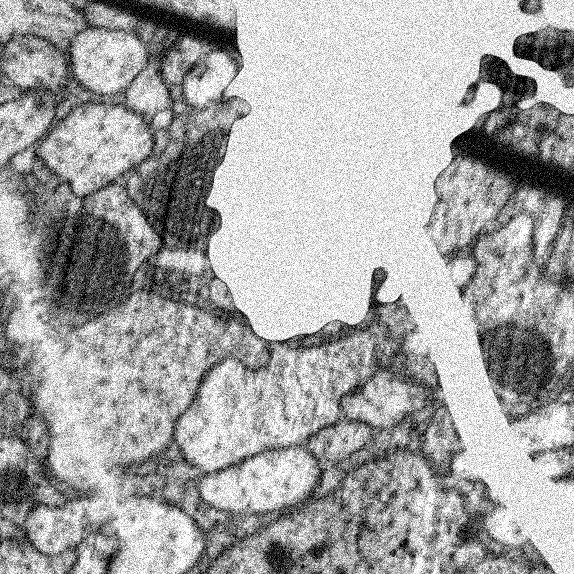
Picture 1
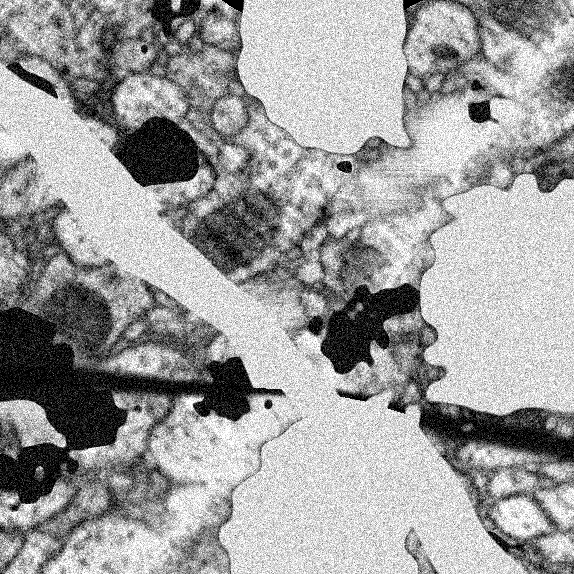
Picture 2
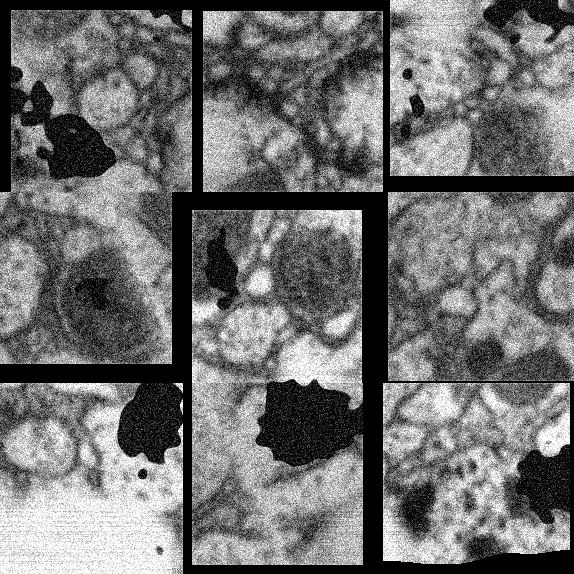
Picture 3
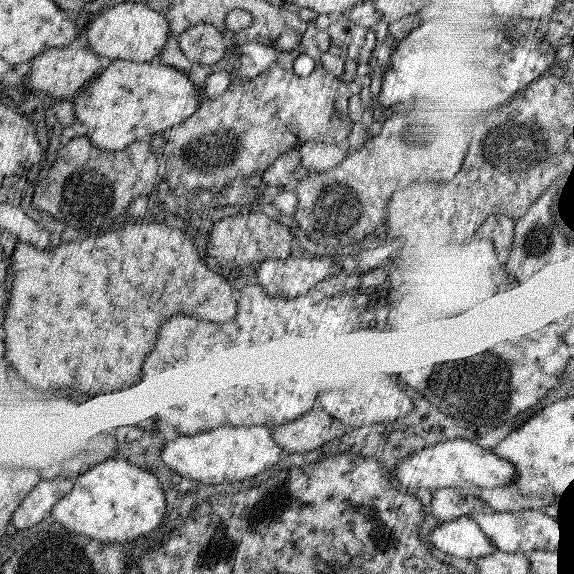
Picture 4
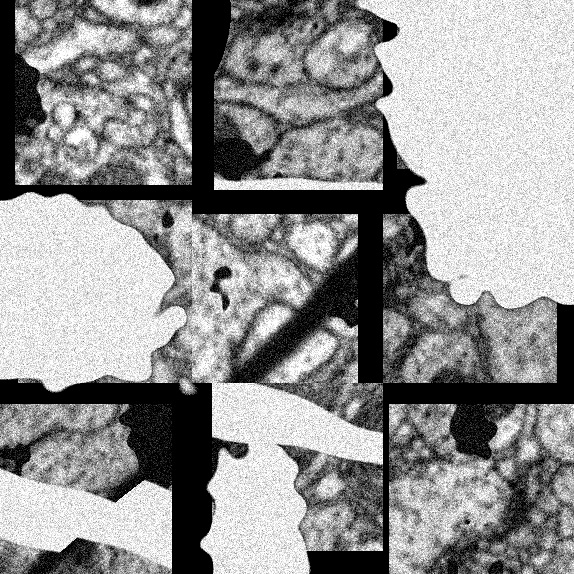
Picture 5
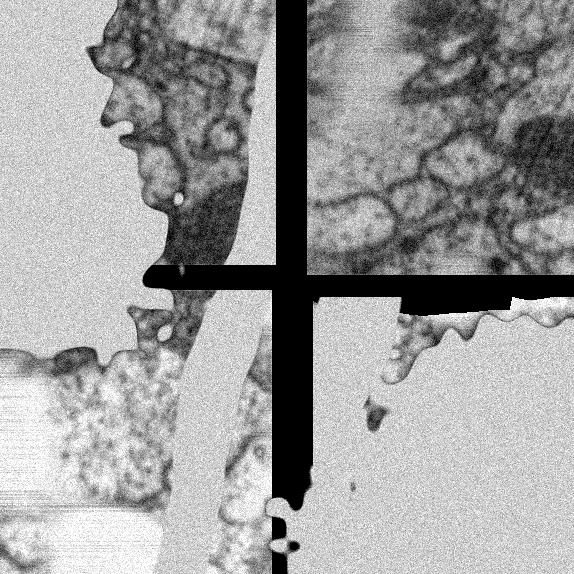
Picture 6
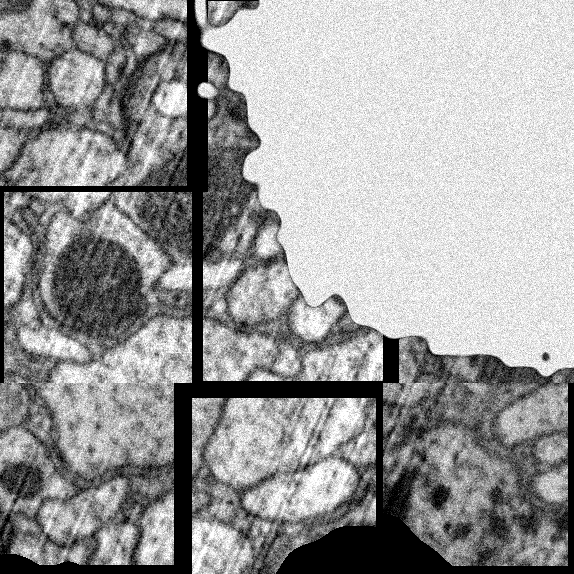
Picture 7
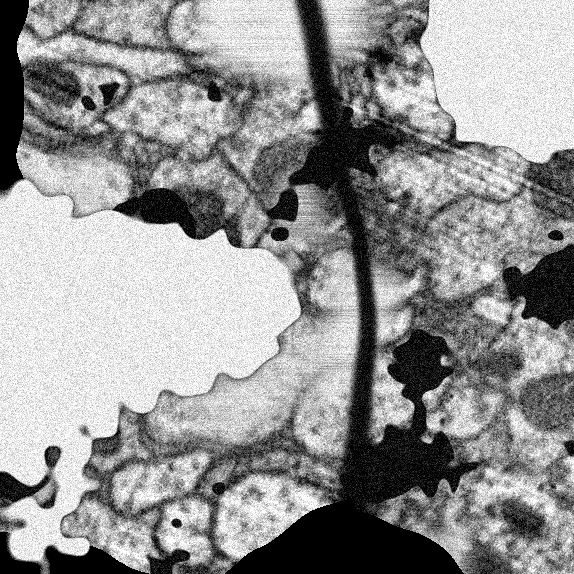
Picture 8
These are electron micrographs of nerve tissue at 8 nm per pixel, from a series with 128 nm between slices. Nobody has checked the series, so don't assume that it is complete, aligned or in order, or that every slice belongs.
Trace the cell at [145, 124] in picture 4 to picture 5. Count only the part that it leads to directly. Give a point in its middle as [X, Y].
[347, 154]

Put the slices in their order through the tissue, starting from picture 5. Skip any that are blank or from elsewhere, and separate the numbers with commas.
5, 8, 3, 7, 1, 6, 2, 4

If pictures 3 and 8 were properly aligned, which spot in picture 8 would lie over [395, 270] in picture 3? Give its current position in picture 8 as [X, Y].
[431, 259]

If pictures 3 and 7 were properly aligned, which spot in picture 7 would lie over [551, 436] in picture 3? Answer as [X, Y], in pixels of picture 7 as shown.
[528, 421]

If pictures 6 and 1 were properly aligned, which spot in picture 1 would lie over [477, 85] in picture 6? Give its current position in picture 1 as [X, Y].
[374, 313]

